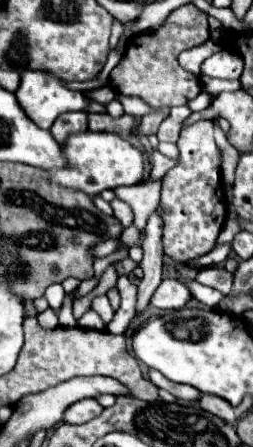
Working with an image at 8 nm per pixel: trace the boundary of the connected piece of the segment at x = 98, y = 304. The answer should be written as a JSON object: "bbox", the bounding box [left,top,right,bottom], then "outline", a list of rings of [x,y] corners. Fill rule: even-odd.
{"bbox":[92,295,114,323],"outline":[[[106,295],[94,297],[94,301],[92,301],[92,309],[94,309],[102,319],[104,319],[104,323],[110,323],[110,321],[112,321],[112,317],[114,317],[114,311],[112,311],[110,301],[108,301],[108,297],[106,297]]]}

